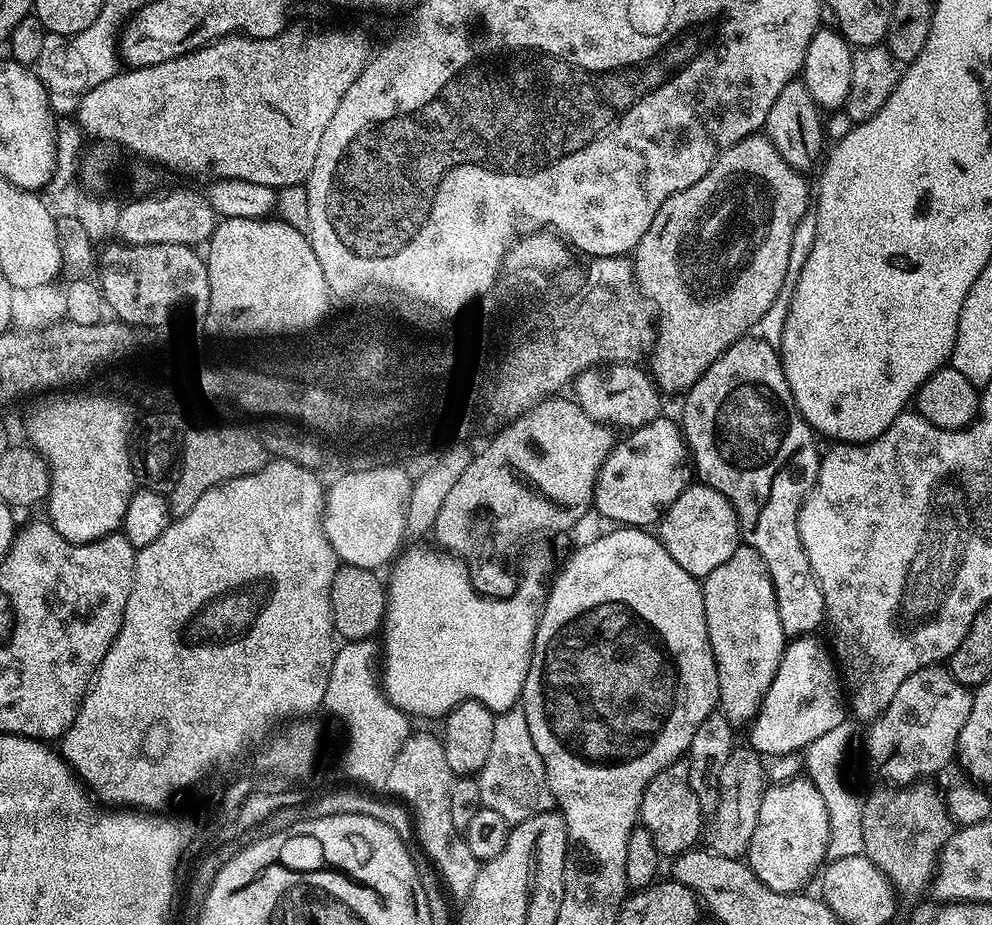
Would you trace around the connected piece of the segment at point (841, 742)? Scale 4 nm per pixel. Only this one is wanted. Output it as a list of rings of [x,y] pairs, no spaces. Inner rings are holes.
[[[845,718],[838,726],[805,749],[803,753],[804,772],[826,803],[827,818],[830,822],[830,838],[827,842],[826,856],[829,861],[838,858],[861,856],[864,853],[865,842],[862,833],[863,803],[848,786],[844,778],[844,764],[848,754],[850,740],[857,734],[859,723],[852,718]]]

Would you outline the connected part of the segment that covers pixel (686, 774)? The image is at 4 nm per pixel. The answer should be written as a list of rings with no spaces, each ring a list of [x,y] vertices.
[[[687,759],[675,760],[666,770],[654,774],[650,786],[642,794],[639,823],[650,830],[654,846],[658,846],[661,857],[675,858],[682,852],[697,847],[700,827],[705,827],[706,817],[700,812],[698,794],[690,786],[690,768]]]

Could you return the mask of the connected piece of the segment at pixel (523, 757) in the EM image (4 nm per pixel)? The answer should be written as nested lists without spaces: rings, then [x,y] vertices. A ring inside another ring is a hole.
[[[523,707],[508,708],[496,716],[490,758],[486,758],[486,766],[478,774],[478,779],[484,807],[502,814],[509,826],[534,818],[534,814],[553,811],[546,766],[538,754],[538,746],[534,746],[534,738],[530,738],[530,725],[526,723]]]

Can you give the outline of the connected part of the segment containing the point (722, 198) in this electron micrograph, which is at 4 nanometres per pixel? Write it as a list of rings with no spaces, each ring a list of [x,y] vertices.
[[[753,134],[742,138],[734,146],[730,146],[716,157],[716,161],[710,166],[710,170],[694,186],[666,198],[654,214],[654,222],[646,234],[638,242],[640,246],[640,272],[644,276],[644,284],[648,290],[654,292],[660,304],[663,305],[664,314],[658,323],[659,336],[654,351],[654,361],[656,360],[656,372],[654,379],[665,393],[687,390],[692,383],[710,367],[719,356],[725,352],[736,340],[741,340],[743,336],[749,335],[752,328],[768,311],[772,308],[772,303],[780,296],[780,291],[784,288],[784,279],[788,276],[788,263],[792,260],[792,243],[796,240],[796,227],[804,220],[804,215],[810,212],[810,192],[808,196],[808,184],[804,181],[805,173],[799,168],[792,168],[786,158],[778,152],[772,141],[764,134]]]

